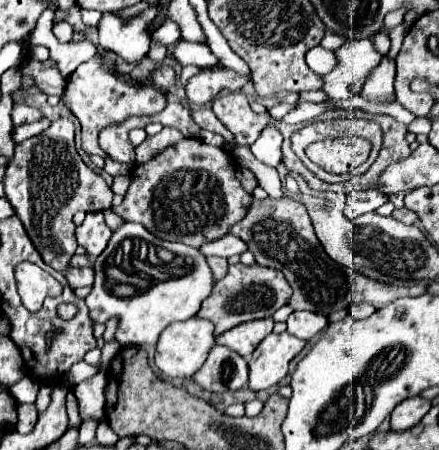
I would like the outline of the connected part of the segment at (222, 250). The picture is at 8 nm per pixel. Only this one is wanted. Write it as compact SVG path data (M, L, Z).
M224 235L214 241L206 241L200 245L200 251L210 257L210 255L220 255L220 257L232 257L240 255L246 251L246 243L234 235Z

